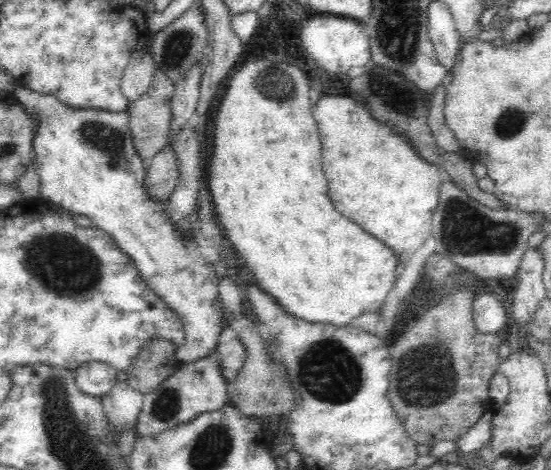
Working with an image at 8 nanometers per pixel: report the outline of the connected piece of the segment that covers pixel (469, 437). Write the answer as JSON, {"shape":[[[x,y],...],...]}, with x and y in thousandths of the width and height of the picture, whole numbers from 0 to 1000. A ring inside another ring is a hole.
{"shape":[[[886,870],[877,879],[869,894],[848,917],[833,936],[828,938],[831,962],[846,966],[858,957],[880,957],[895,945],[895,889],[898,889],[898,870]]]}

